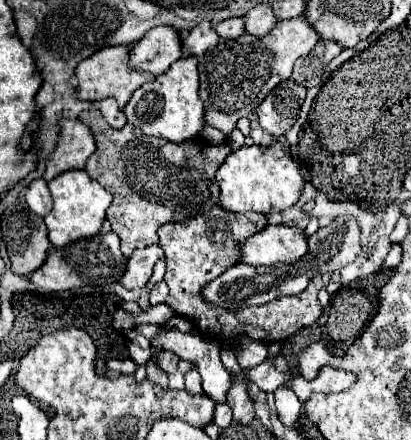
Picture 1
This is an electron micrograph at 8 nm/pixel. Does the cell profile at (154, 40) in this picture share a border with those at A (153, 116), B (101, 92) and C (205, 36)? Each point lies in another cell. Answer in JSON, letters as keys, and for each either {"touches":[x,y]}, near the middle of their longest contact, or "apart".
{"A":{"touches":[169,67]},"B":{"touches":[135,69]},"C":{"touches":[181,45]}}

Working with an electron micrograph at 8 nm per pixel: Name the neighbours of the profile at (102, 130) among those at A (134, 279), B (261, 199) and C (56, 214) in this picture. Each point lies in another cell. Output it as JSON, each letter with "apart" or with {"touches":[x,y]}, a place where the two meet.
{"A":{"touches":[141,247]},"B":{"touches":[215,176]},"C":{"touches":[103,188]}}

